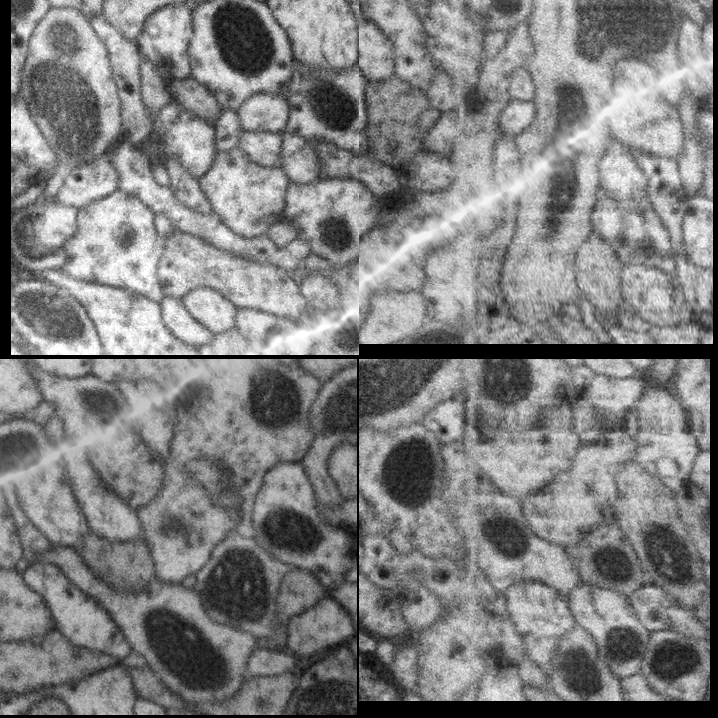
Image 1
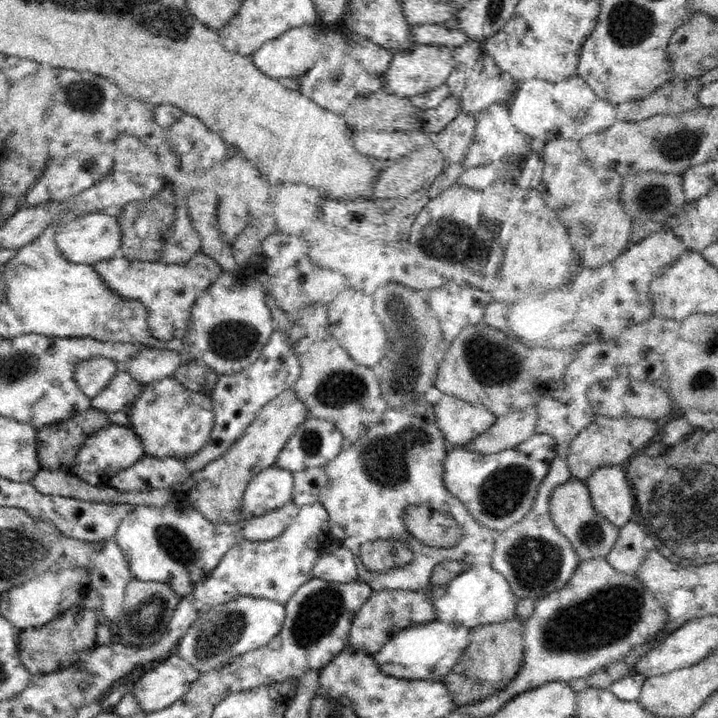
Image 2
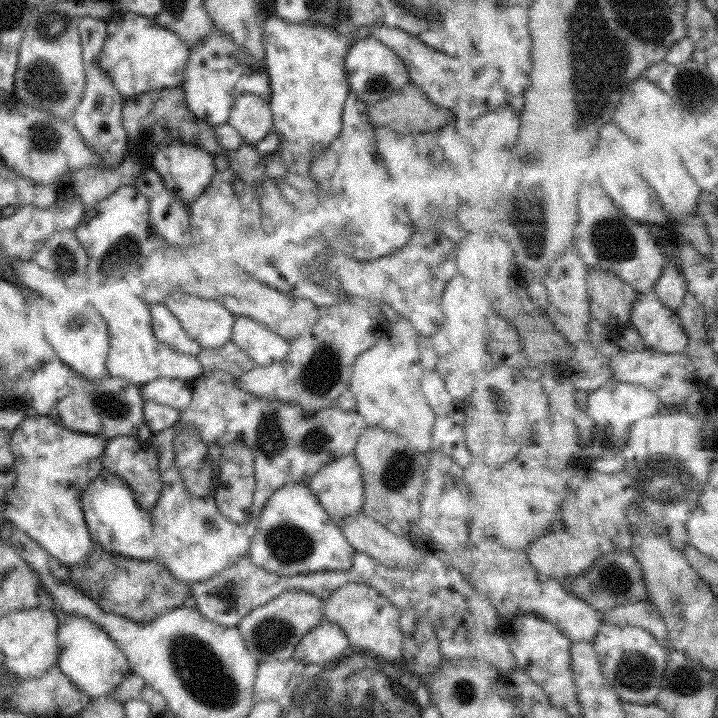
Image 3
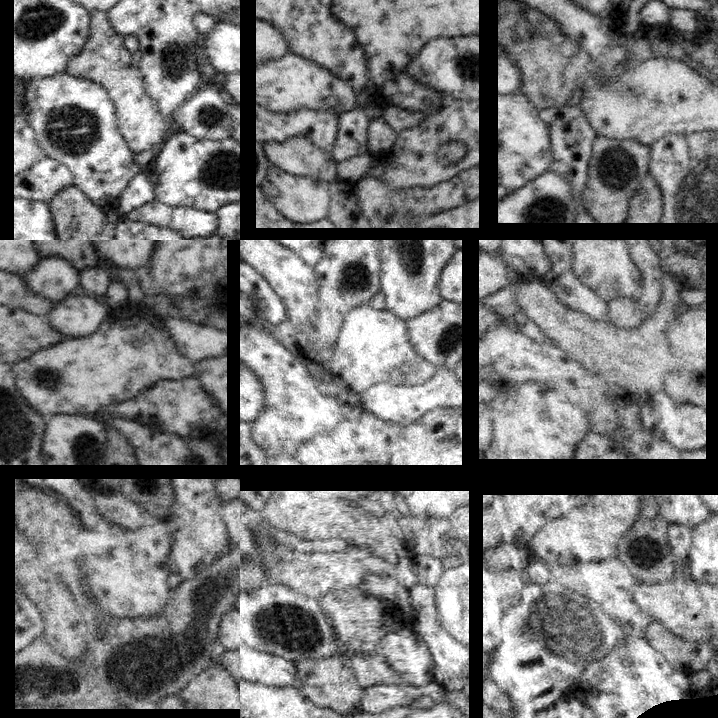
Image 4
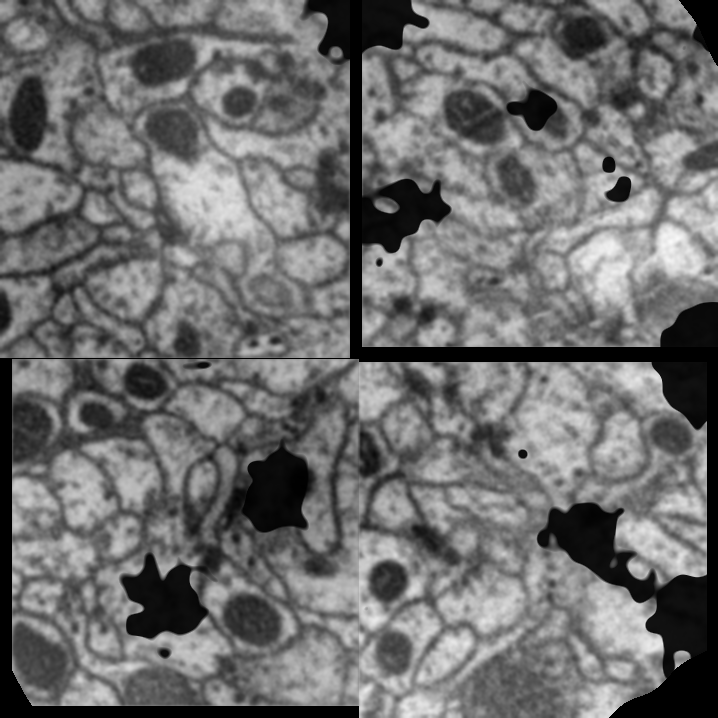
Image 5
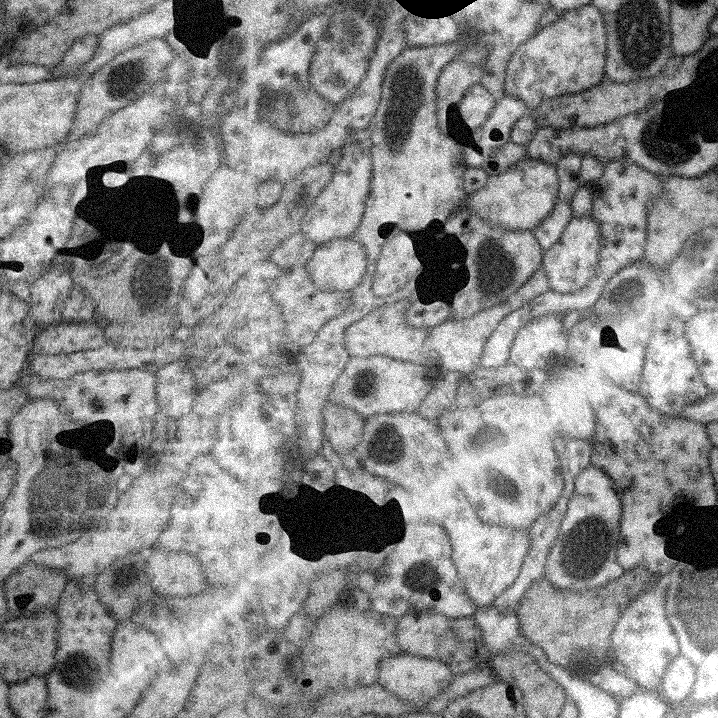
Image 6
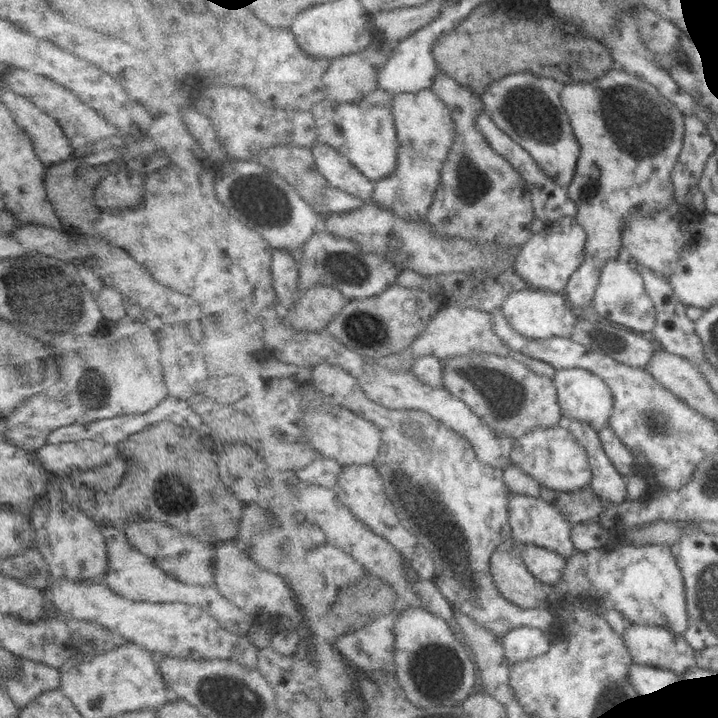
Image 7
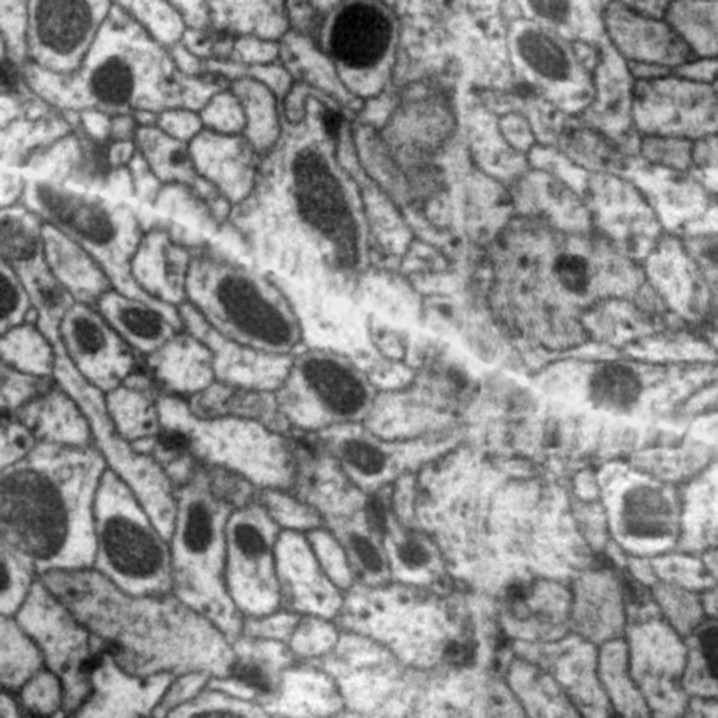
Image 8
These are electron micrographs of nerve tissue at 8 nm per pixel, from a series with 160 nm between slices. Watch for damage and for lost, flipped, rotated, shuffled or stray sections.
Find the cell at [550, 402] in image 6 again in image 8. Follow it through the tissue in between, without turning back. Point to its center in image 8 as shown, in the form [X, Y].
[133, 416]

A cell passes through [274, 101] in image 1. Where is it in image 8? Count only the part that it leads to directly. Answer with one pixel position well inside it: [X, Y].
[223, 113]

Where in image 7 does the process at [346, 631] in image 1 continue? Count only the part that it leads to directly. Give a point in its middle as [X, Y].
[342, 26]

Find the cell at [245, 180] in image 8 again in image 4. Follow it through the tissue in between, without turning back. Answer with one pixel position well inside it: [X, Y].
[54, 278]

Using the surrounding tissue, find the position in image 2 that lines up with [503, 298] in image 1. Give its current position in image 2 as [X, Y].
[368, 211]

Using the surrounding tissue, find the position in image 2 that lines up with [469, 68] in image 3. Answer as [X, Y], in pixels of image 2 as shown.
[122, 151]

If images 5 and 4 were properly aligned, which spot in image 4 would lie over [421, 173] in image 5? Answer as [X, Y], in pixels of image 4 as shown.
[268, 536]

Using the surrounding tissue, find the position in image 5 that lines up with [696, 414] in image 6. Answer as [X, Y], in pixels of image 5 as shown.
[96, 559]

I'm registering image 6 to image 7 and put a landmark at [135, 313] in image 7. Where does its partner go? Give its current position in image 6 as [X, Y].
[160, 460]

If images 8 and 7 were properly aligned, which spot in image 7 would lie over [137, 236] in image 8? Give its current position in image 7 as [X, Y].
[615, 416]

